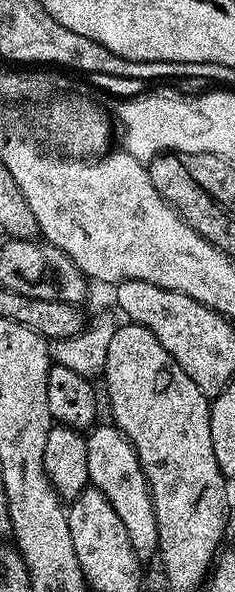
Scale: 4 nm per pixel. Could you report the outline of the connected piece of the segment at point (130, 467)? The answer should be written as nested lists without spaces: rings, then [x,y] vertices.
[[[112,423],[94,424],[88,430],[85,442],[87,443],[87,475],[89,485],[94,489],[103,491],[115,507],[115,515],[123,519],[123,527],[127,527],[127,535],[134,539],[140,537],[156,538],[157,520],[155,519],[155,507],[149,494],[149,480],[145,477],[143,467],[137,458],[135,447],[123,435],[123,431]]]

